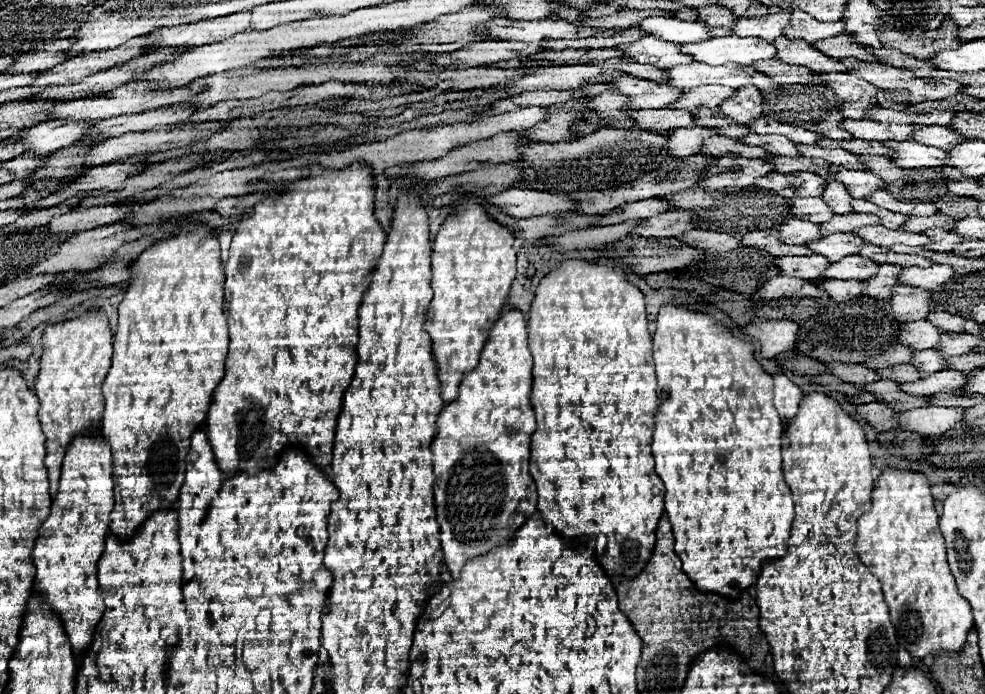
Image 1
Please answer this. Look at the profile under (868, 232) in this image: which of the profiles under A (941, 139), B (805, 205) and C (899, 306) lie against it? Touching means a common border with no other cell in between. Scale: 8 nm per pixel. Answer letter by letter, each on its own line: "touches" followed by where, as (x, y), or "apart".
A: apart
B: apart
C: apart

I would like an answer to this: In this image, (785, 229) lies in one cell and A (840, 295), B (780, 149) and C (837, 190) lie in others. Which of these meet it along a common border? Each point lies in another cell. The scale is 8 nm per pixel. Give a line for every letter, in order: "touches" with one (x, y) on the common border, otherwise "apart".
A: apart
B: apart
C: apart

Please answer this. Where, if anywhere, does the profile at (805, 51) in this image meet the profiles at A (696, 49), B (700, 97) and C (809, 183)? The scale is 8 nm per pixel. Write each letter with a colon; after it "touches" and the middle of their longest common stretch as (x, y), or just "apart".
A: touches (776, 50)
B: apart
C: apart

